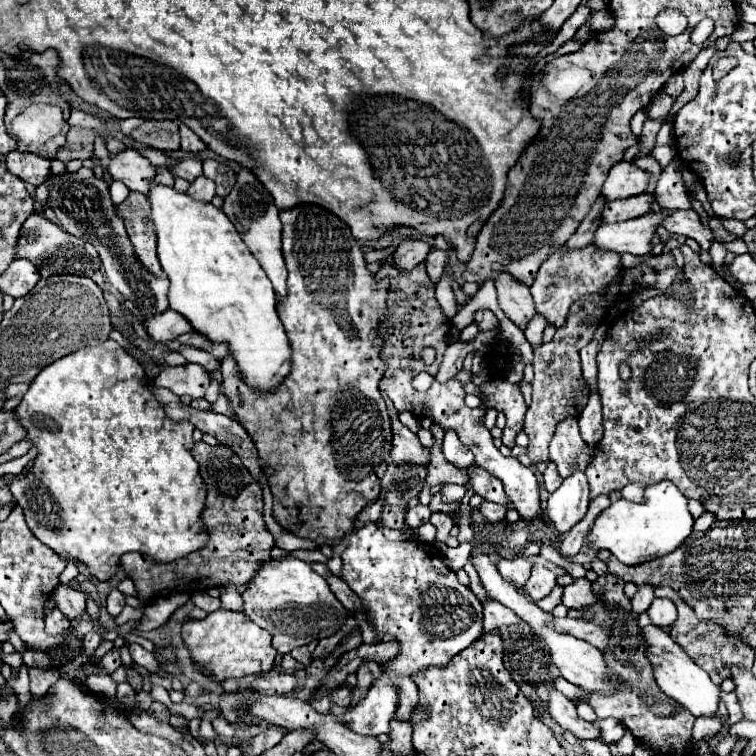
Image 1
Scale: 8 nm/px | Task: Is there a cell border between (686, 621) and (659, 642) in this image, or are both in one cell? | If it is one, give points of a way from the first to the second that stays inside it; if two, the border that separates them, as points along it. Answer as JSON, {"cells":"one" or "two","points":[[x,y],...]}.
{"cells":"two","points":[[671,635],[671,638],[679,643],[679,646],[691,657],[691,660],[697,666],[703,668],[705,672],[708,672],[711,680],[720,685]]}

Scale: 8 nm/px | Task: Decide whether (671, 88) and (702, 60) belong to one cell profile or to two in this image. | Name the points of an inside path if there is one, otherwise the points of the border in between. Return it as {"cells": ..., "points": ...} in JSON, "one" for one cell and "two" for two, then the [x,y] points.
{"cells":"two","points":[[674,99],[677,99],[684,92],[684,80],[680,73]]}

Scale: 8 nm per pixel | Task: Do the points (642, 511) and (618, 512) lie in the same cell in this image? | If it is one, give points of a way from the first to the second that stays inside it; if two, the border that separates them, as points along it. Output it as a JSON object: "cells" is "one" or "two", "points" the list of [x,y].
{"cells":"one","points":[[631,520]]}

